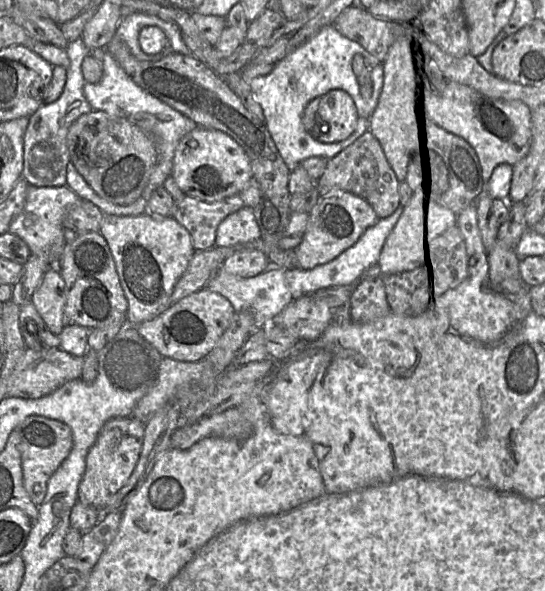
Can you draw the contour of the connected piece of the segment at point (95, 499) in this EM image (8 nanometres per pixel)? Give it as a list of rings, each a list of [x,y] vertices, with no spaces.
[[[125,417],[112,418],[102,426],[86,457],[85,472],[78,488],[79,502],[101,510],[127,483],[142,450],[145,423],[134,417]]]

